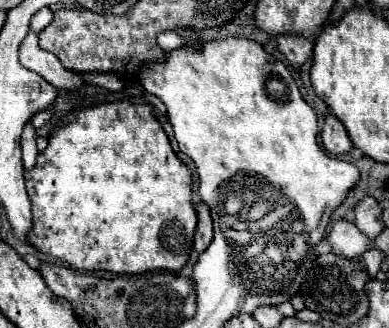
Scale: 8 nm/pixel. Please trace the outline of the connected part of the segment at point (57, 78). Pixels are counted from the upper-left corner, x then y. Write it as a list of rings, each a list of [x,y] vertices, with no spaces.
[[[29,32],[29,34],[25,36],[25,40],[21,42],[19,62],[21,62],[27,70],[43,76],[43,78],[45,78],[49,84],[53,84],[55,88],[73,90],[78,89],[85,83],[81,75],[74,72],[67,72],[67,70],[61,66],[59,58],[57,58],[55,54],[45,52],[45,50],[39,48],[35,32]]]

